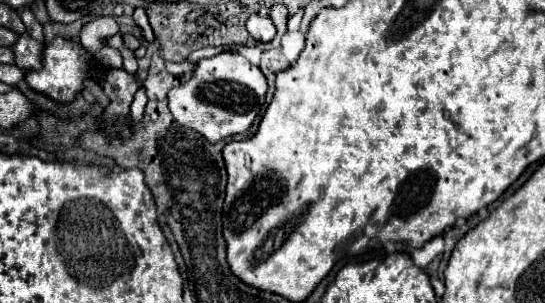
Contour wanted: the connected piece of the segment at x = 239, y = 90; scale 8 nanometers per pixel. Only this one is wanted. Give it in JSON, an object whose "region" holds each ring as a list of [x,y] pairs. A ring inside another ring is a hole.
{"region":[[[224,51],[216,57],[200,59],[194,75],[168,93],[168,107],[180,125],[190,127],[202,133],[210,143],[216,143],[224,137],[248,131],[264,105],[266,89],[266,77],[256,65],[236,51]]]}

